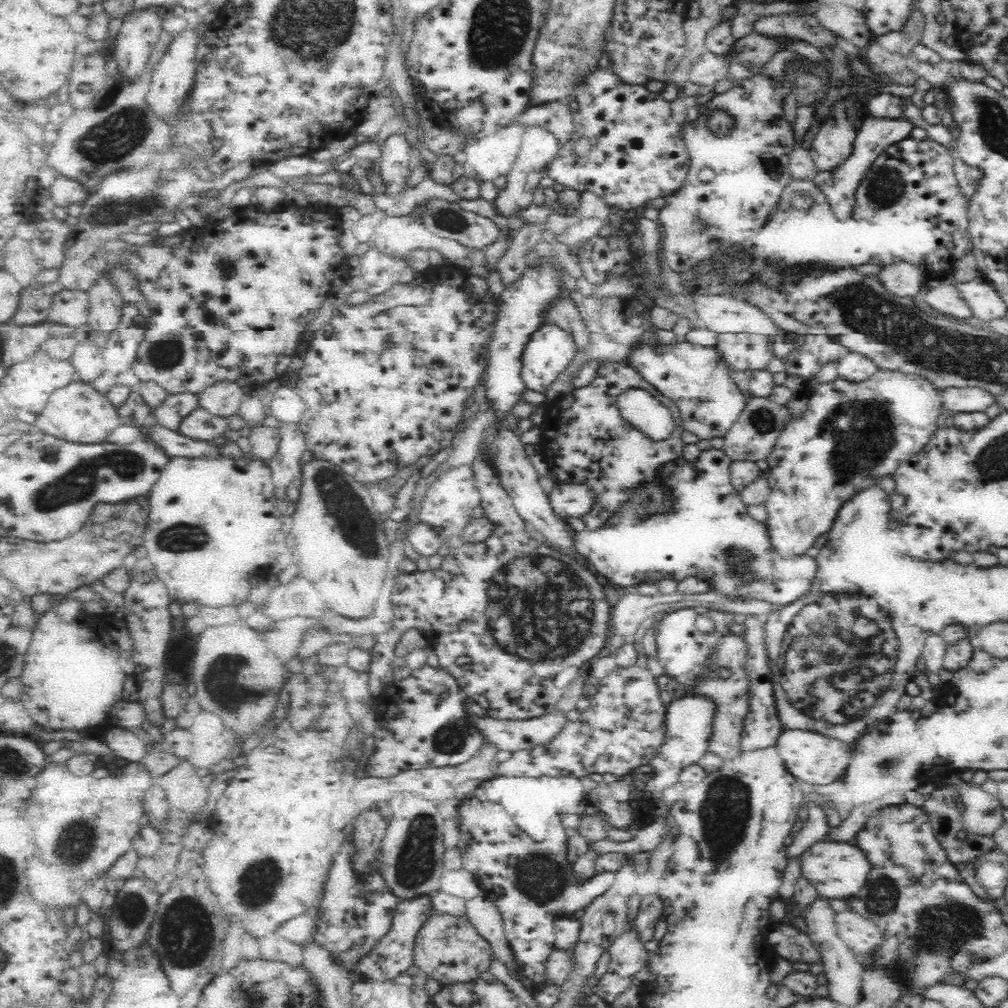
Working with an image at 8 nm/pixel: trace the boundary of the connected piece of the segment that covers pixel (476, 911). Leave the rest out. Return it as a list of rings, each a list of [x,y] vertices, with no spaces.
[[[483,897],[466,900],[465,919],[485,938],[497,960],[506,962],[511,956],[504,932],[503,916],[498,907]]]

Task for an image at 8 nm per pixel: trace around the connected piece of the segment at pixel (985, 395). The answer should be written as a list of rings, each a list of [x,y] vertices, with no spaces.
[[[974,386],[949,387],[944,391],[943,398],[950,414],[983,412],[995,404],[1001,404],[992,393]]]

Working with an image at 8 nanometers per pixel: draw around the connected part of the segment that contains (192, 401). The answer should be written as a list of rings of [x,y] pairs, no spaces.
[[[168,394],[167,398],[151,410],[152,422],[176,431],[182,418],[199,408],[198,398],[194,394]]]

